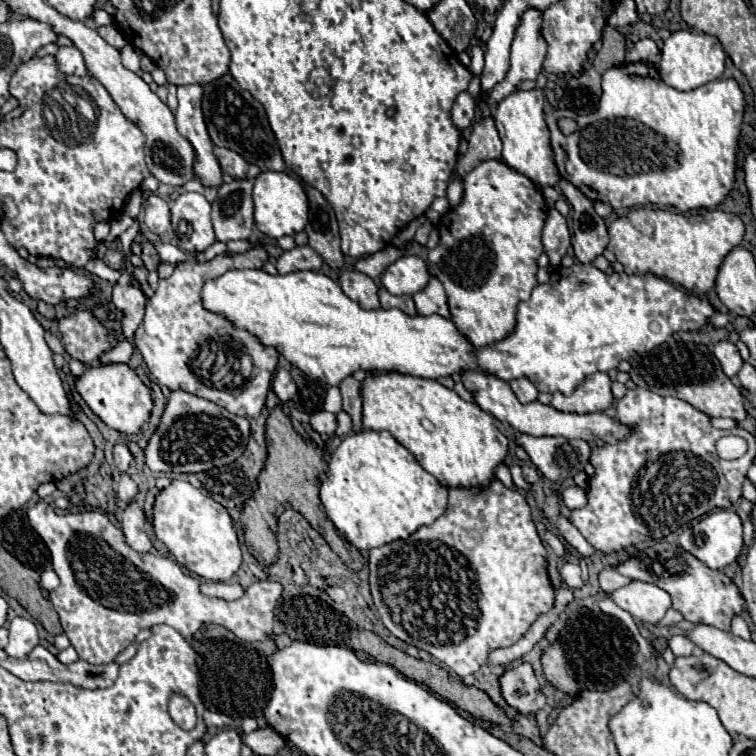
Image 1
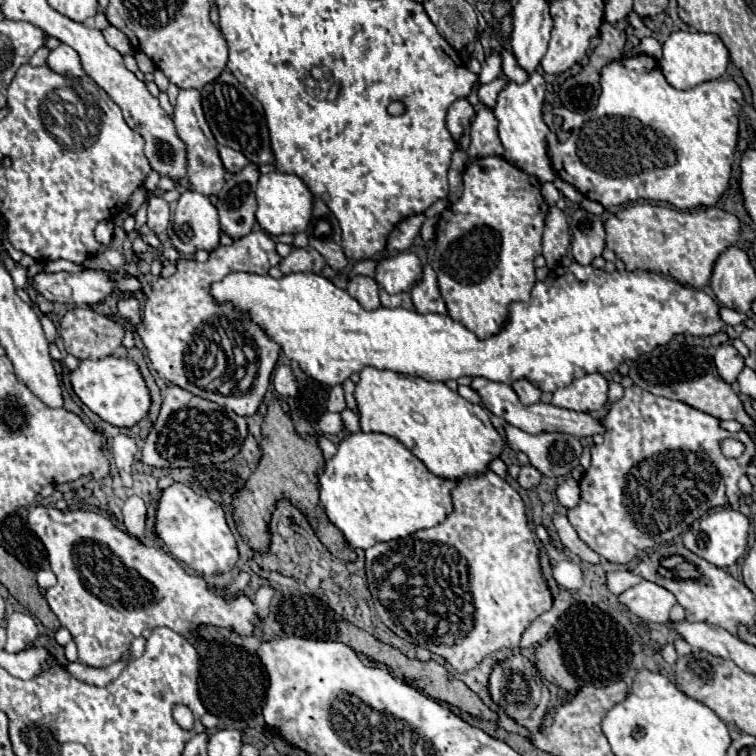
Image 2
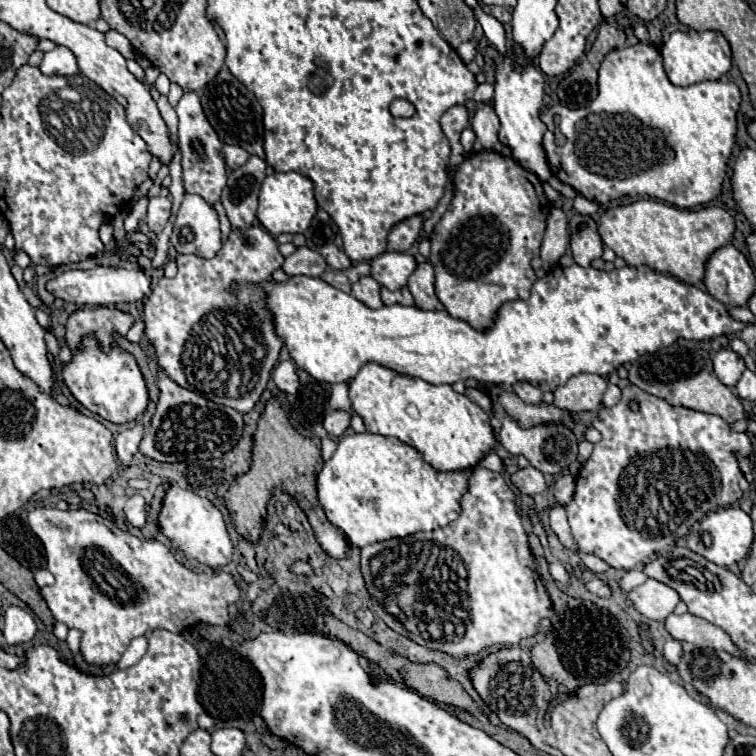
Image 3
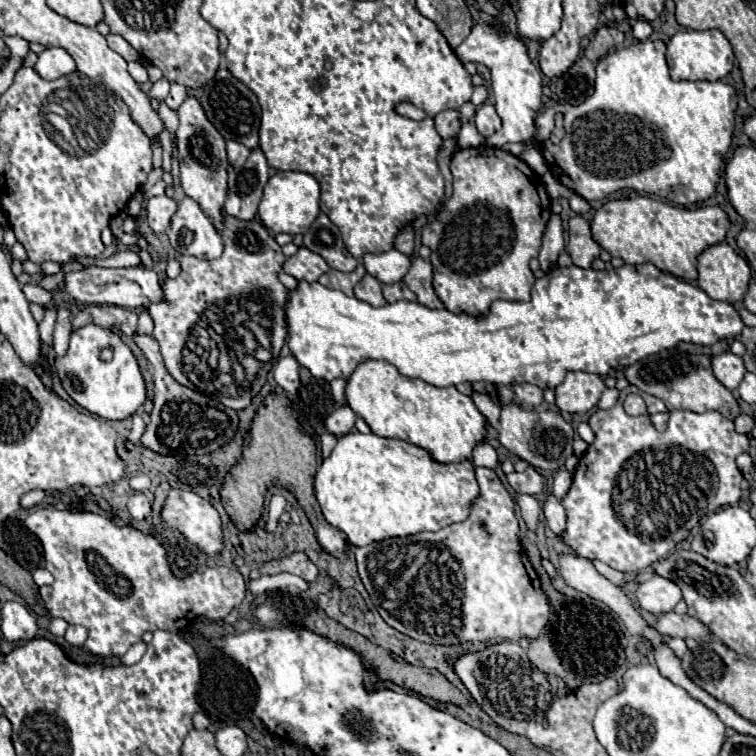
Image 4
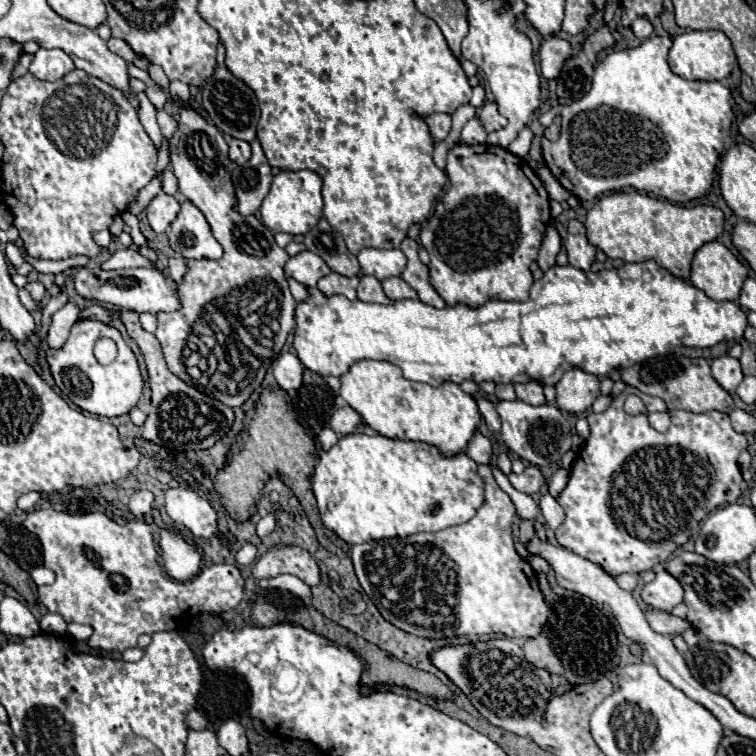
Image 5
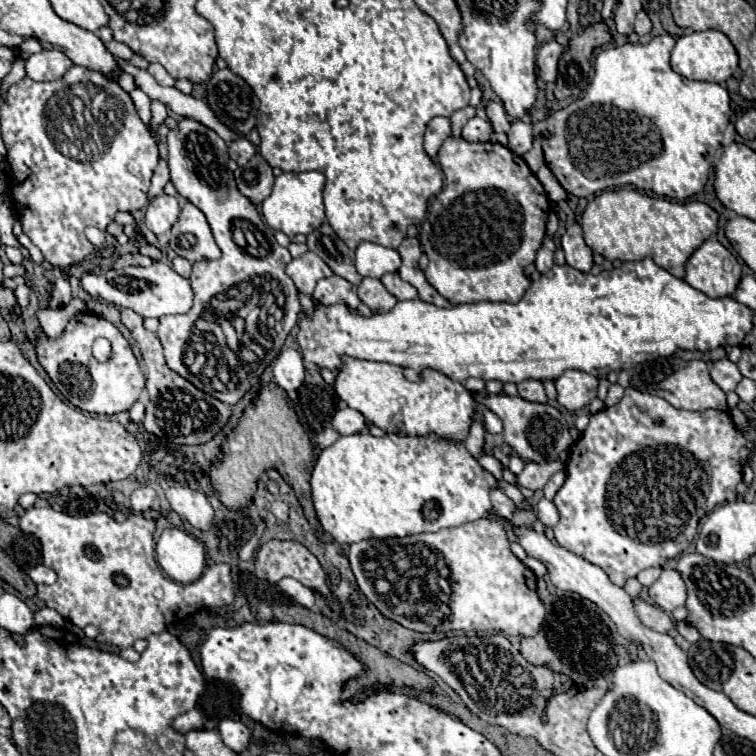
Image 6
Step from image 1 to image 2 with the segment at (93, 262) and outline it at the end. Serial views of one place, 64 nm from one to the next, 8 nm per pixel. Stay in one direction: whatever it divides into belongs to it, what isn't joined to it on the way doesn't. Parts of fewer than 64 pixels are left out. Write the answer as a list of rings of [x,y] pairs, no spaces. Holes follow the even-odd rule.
[[[60,259],[56,261],[47,262],[43,271],[52,272],[52,273],[56,273],[60,271],[78,273],[78,272],[82,272],[84,269],[85,268],[82,265],[78,265],[70,261]]]

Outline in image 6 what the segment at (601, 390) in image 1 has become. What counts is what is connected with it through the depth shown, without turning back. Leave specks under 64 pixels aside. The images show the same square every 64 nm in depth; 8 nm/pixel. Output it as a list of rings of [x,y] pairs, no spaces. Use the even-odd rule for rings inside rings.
[[[566,370],[556,380],[556,390],[558,390],[558,404],[564,406],[566,410],[576,412],[596,398],[598,378],[582,370]]]

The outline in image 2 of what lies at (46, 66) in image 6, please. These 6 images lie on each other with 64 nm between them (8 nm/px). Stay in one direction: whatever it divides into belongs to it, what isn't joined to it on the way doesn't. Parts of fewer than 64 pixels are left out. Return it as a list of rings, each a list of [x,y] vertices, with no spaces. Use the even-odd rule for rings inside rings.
[[[60,44],[56,50],[52,50],[46,62],[48,62],[48,66],[50,66],[54,72],[58,72],[58,74],[62,74],[62,76],[72,76],[72,78],[84,76],[84,70],[82,70],[78,52],[72,50],[72,48],[66,46],[66,44]]]

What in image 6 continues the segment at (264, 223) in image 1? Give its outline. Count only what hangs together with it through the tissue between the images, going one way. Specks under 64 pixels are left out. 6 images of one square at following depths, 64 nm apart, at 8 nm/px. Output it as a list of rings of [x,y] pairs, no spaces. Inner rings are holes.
[[[282,172],[272,188],[272,194],[262,202],[262,216],[266,224],[274,230],[288,234],[290,238],[296,234],[310,234],[312,230],[320,228],[324,218],[324,204],[322,204],[322,188],[324,188],[324,174],[322,172]]]

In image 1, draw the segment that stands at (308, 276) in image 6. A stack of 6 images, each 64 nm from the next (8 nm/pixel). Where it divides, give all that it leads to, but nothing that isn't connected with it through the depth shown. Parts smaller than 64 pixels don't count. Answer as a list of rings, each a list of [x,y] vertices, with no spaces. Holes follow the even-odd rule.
[[[296,246],[294,250],[284,252],[276,260],[278,274],[288,274],[296,270],[320,270],[320,266],[322,266],[322,258],[310,246]]]

